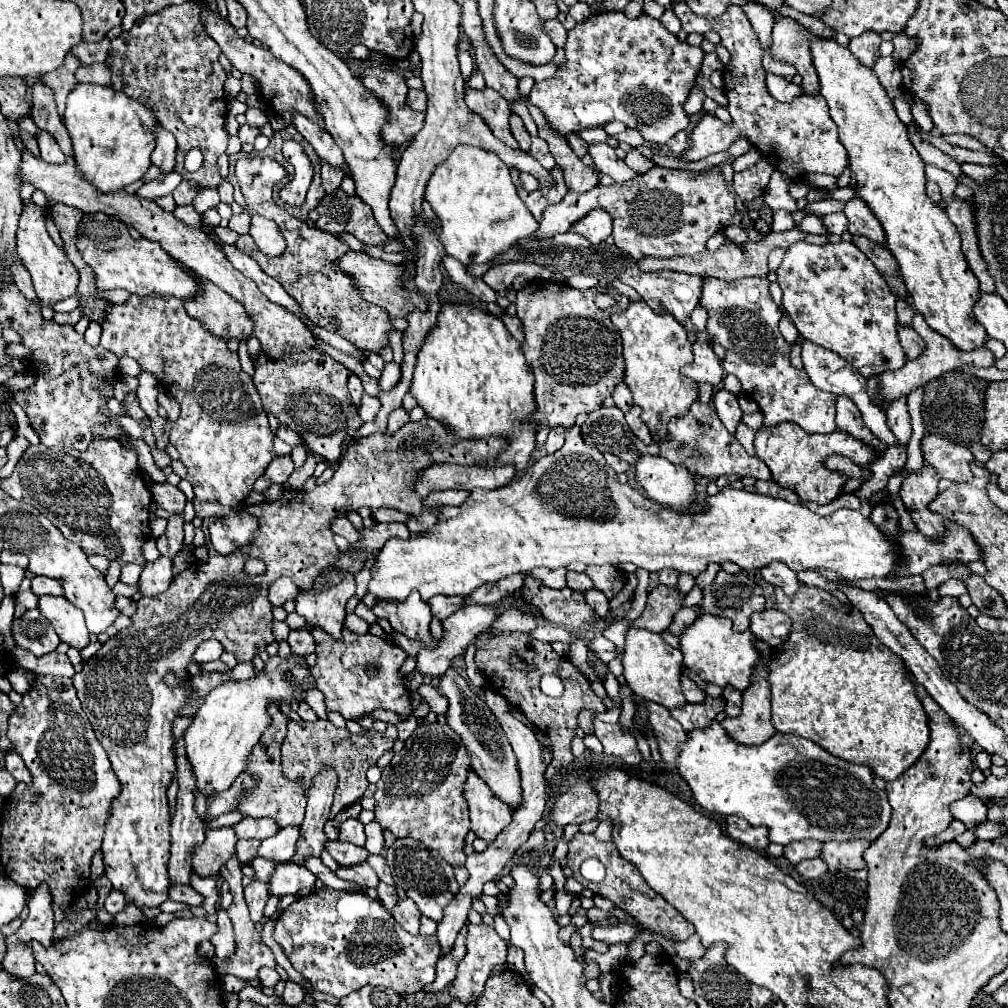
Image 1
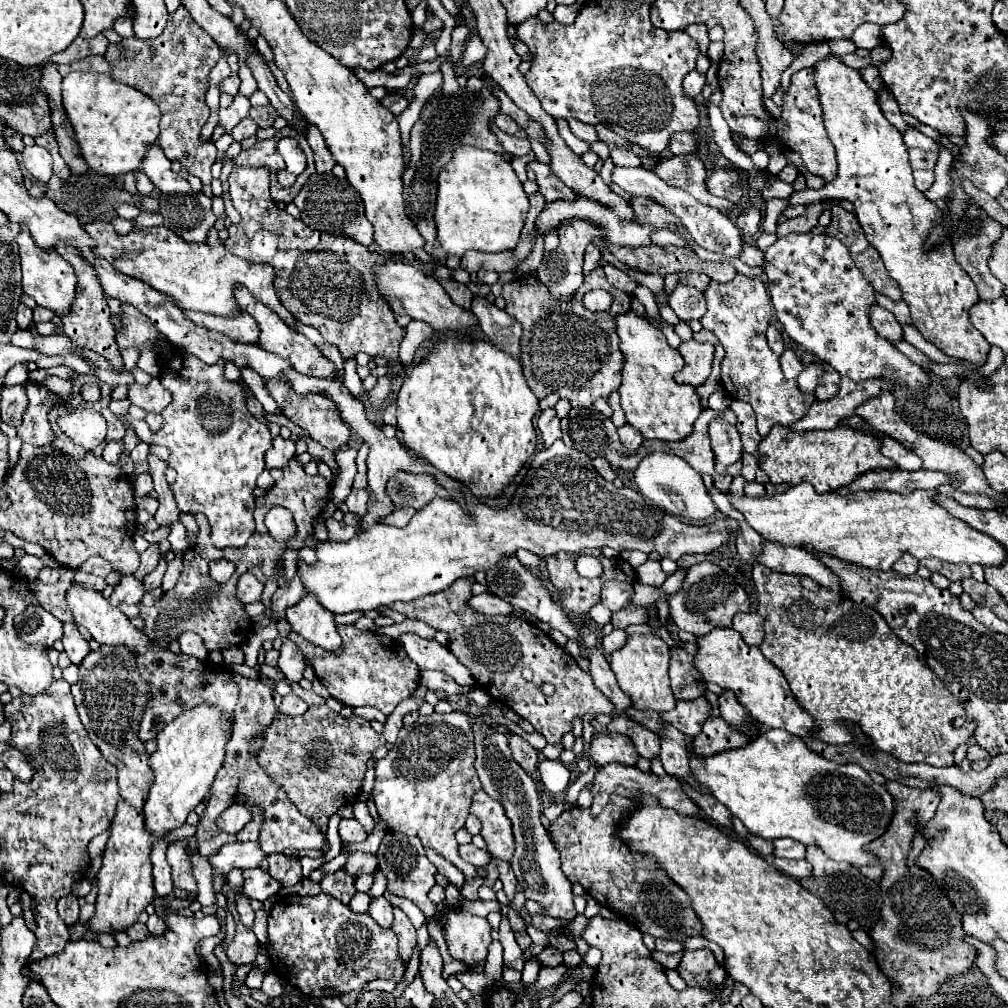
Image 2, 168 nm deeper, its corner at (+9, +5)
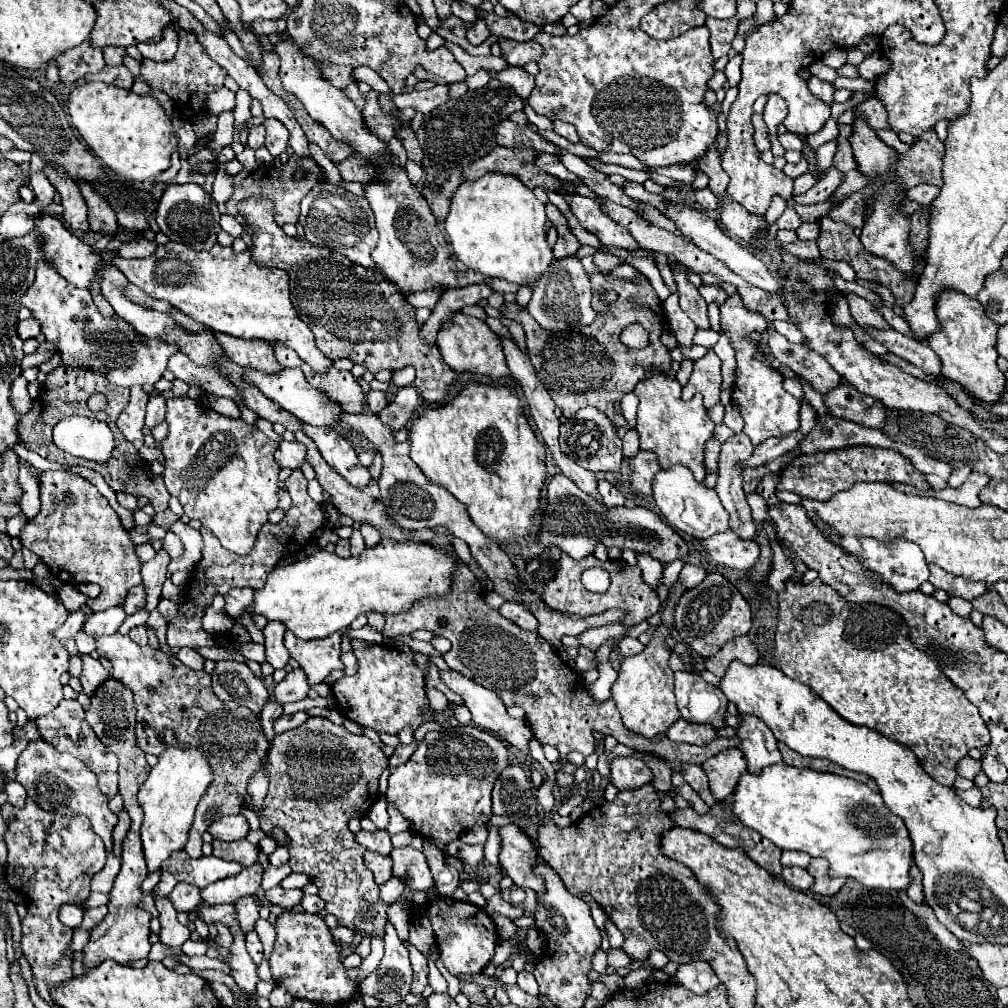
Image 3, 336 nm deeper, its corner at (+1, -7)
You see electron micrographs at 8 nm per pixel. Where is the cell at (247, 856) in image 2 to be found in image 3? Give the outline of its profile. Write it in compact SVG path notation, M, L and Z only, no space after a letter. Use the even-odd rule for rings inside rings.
M176 851L172 853L172 857L168 857L168 861L164 861L160 869L162 875L158 885L154 887L154 893L156 897L168 897L178 883L192 883L204 889L212 881L218 881L220 877L230 877L232 873L240 873L240 869L242 867L236 865L234 861L224 861L214 855L192 859L184 851Z

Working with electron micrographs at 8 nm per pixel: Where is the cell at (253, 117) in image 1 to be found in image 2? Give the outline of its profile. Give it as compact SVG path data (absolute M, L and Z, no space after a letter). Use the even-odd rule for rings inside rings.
M266 105L266 107L250 107L250 119L256 121L258 127L272 127L274 119L278 117L276 111L272 109L272 105Z

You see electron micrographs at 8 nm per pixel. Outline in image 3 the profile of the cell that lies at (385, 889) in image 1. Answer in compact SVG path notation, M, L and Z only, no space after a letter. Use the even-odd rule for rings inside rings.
M392 923L386 925L384 937L384 957L374 973L370 973L360 985L362 995L372 995L382 1001L384 1007L394 1007L404 1001L410 993L412 983L412 967L408 959L408 949L396 937L396 929Z

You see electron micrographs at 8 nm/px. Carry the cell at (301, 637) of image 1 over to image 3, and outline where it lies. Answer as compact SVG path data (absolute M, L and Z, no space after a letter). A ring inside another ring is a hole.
M294 669L280 683L276 683L272 695L278 703L292 703L292 701L306 699L308 689L310 687L304 681L304 673L300 673L300 669Z

